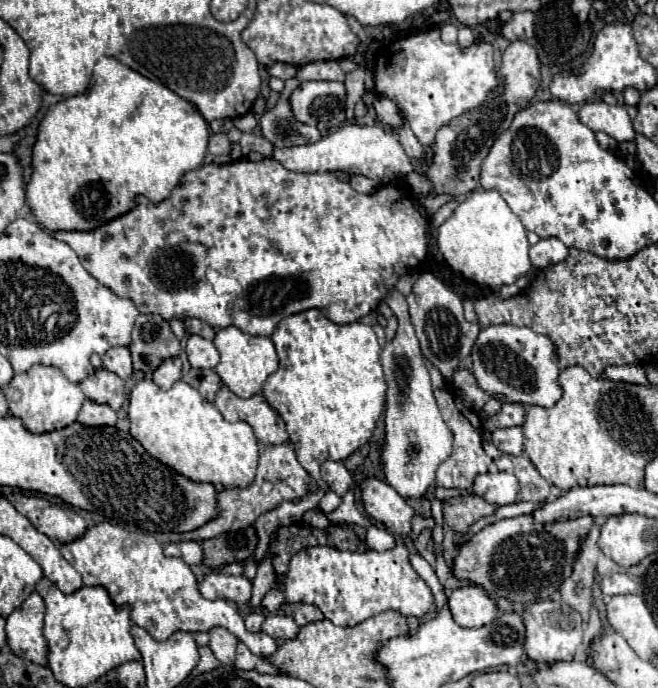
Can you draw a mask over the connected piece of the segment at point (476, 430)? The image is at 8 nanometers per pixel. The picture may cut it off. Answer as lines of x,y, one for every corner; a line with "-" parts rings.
446,388
434,390
434,398
436,398
436,404
440,404
438,408
440,408
440,414
442,414
444,422
448,424
448,428
454,434
454,450
452,450
450,458
438,466
434,482
436,482
436,486
442,486
442,488
458,488
458,490
470,488
478,474
488,472
486,454
482,450
482,436
480,436
482,424
480,424
480,418
470,408
466,408
454,392
450,392

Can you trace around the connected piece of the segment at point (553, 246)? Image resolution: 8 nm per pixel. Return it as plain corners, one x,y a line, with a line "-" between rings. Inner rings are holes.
540,238
534,246
530,246
530,260
538,270
558,264
566,256
568,248
558,238

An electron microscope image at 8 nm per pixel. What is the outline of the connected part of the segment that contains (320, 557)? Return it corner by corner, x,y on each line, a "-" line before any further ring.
398,542
396,548
386,552
340,552
330,546
300,550
292,556
288,572
278,582
276,594
280,604
316,604
336,626
356,626
390,608
404,616
422,618
434,604
430,588
408,560
408,548
404,542

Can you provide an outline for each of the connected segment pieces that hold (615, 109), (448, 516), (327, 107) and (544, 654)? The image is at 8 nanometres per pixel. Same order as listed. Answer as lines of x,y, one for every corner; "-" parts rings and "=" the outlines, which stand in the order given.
586,102
580,108
578,116
580,116
580,122
592,128
594,132
606,132
618,142
634,140
636,136
626,106
620,106
620,104
610,106
606,102
=
476,494
456,496
444,502
444,520
456,534
466,534
474,522
478,522
482,516
494,514
496,508
496,504
490,504
=
318,80
302,82
290,96
294,116
300,122
316,126
318,122
328,122
338,116
346,106
346,86
344,82
=
544,600
528,606
524,610
526,624
526,644
524,650
530,660
538,664
554,664
554,662
570,662
576,656
578,646
582,644
582,616
568,604
560,604
554,600

